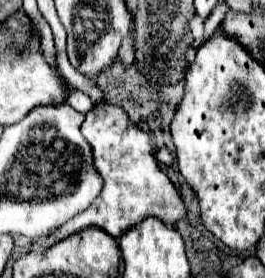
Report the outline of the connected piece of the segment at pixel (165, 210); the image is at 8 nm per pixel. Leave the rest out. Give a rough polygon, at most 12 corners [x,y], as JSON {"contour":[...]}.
{"contour":[[98,103],[82,135],[102,191],[42,249],[86,227],[114,239],[186,209],[148,133]]}

